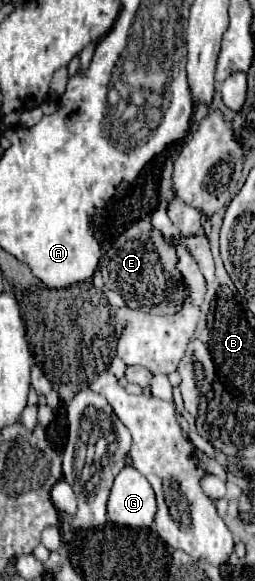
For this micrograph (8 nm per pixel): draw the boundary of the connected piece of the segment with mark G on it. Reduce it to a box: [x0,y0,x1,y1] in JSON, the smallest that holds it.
[107,465,155,529]

